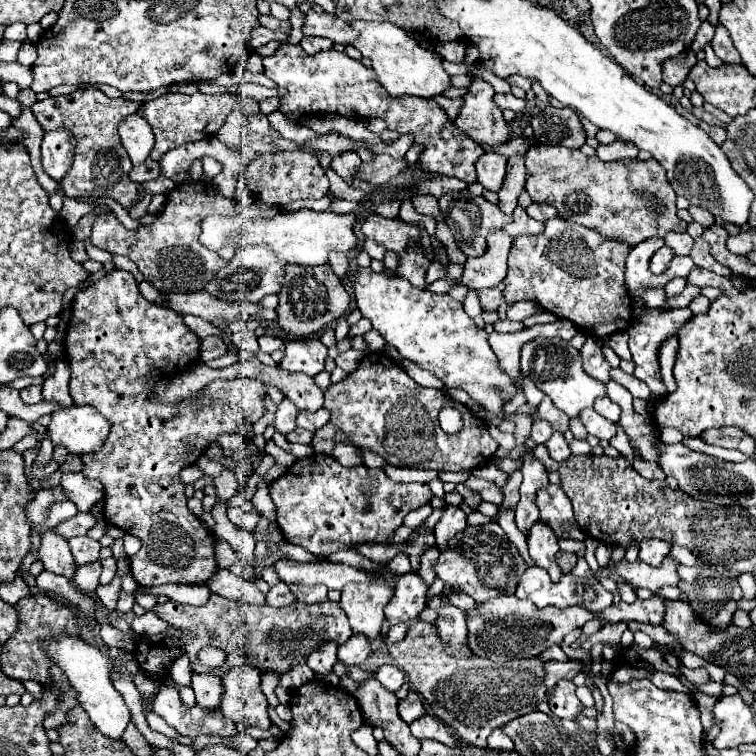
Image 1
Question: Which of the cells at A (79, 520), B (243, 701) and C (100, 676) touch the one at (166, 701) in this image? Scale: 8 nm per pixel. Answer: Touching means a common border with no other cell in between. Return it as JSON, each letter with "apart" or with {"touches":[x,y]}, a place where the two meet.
{"A":"apart","B":{"touches":[226,716]},"C":"apart"}

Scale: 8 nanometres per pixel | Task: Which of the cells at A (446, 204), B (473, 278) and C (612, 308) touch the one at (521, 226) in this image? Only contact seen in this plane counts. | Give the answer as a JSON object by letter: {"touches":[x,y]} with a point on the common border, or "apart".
{"A":{"touches":[508,223]},"B":{"touches":[508,233]},"C":{"touches":[532,234]}}

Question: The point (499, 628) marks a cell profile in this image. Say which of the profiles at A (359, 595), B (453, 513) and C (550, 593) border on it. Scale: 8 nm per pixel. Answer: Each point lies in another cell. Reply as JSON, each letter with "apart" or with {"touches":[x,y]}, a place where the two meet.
{"A":"apart","B":"apart","C":{"touches":[553,605]}}

